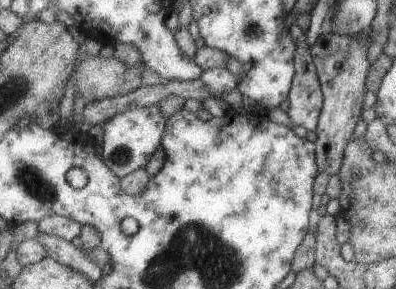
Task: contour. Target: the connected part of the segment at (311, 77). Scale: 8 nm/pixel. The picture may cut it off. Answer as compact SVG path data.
M296 22L289 28L289 34L295 44L295 78L288 99L291 104L288 115L295 126L317 131L324 102L321 82L313 63L311 48L307 46L306 35Z

